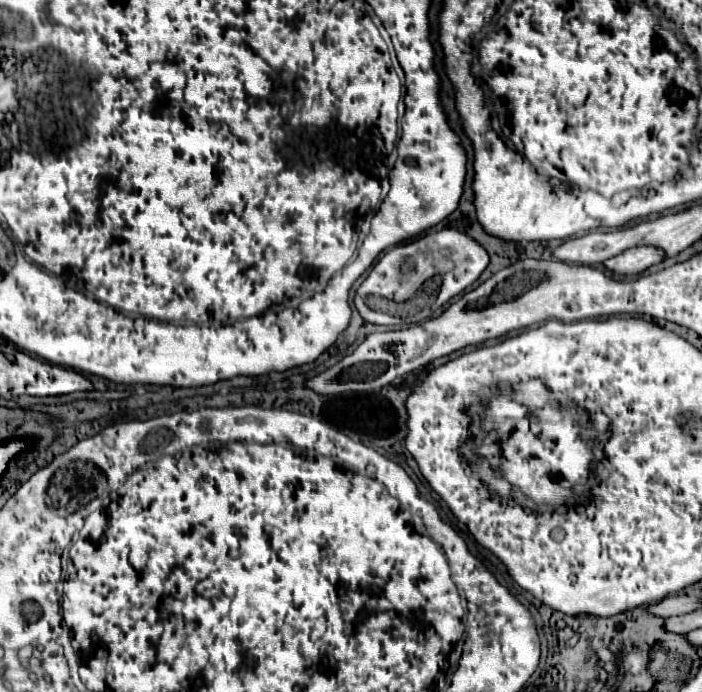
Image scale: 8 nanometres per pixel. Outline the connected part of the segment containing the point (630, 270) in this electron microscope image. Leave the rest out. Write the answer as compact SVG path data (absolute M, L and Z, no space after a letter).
M638 245L634 249L626 249L624 253L608 259L604 265L618 275L636 275L654 263L662 263L662 259L664 259L662 249Z

